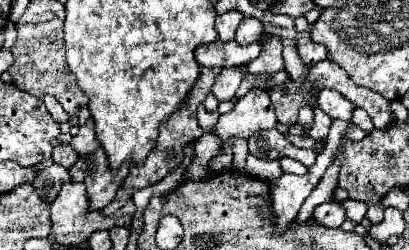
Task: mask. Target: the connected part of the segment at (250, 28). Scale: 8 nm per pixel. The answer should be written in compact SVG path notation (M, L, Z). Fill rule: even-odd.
M245 16L237 28L235 40L239 44L251 44L251 42L257 42L261 38L261 34L263 34L263 24L257 18Z

